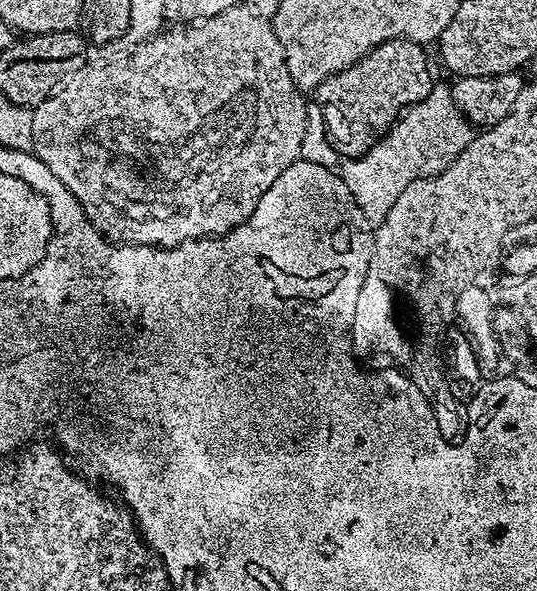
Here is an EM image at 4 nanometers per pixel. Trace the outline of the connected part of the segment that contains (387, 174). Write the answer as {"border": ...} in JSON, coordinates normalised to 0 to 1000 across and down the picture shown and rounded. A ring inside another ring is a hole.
{"border":[[[812,142],[799,162],[771,179],[758,179],[741,195],[741,205],[680,261],[642,269],[633,281],[633,299],[648,325],[655,325],[676,371],[689,374],[691,369],[691,377],[702,379],[711,376],[723,352],[737,342],[737,332],[745,332],[760,311],[777,301],[804,301],[834,284],[875,242],[877,232],[879,215],[849,183],[838,146]]]}

